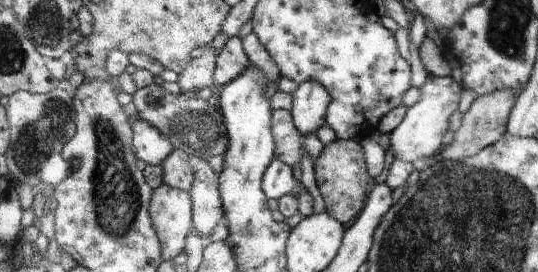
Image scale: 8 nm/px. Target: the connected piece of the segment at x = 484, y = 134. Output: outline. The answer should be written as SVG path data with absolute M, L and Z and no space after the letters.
M498 89L490 95L476 97L472 101L472 105L468 107L468 111L462 115L462 123L460 123L458 131L454 133L452 143L440 151L440 159L470 161L470 157L474 157L478 151L492 147L506 133L506 121L512 111L512 105L516 103L516 95L518 93L514 93L512 89Z

